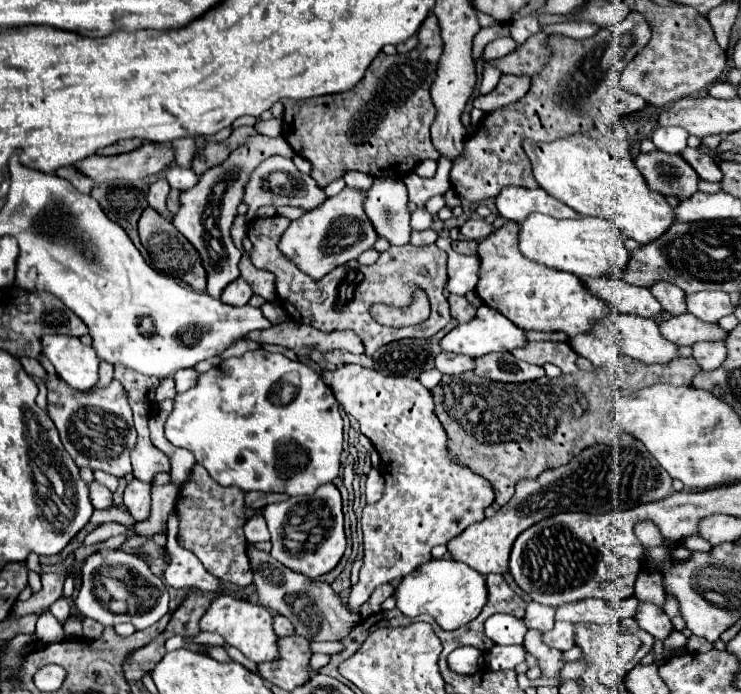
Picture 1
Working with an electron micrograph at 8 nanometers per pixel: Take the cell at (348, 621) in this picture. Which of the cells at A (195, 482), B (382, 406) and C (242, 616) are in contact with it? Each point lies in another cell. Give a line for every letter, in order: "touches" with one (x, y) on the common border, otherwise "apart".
A: touches (250, 562)
B: touches (351, 610)
C: touches (266, 607)

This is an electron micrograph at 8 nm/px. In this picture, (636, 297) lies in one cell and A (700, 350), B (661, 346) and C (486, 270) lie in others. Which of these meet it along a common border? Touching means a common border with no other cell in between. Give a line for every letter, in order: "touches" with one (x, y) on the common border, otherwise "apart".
A: apart
B: touches (635, 315)
C: touches (597, 296)

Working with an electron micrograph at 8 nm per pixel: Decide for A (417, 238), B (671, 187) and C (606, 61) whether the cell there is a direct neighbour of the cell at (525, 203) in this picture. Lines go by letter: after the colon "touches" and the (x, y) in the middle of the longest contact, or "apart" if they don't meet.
A: apart
B: apart
C: touches (516, 186)

